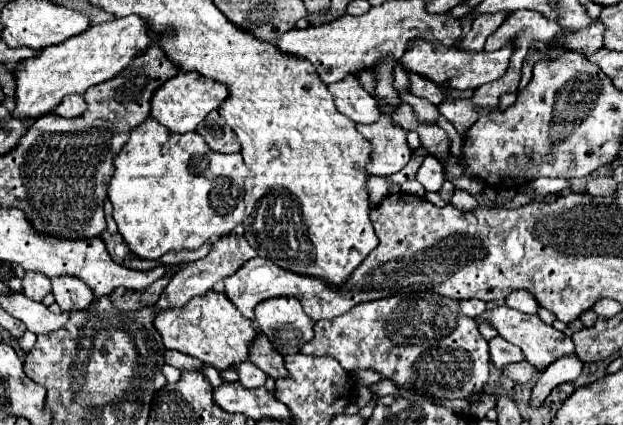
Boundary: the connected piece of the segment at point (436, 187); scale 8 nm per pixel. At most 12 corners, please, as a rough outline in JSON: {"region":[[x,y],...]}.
{"region":[[425,156],[417,180],[439,192],[445,180],[439,160]]}

